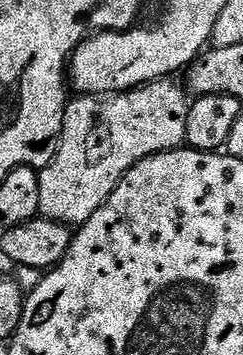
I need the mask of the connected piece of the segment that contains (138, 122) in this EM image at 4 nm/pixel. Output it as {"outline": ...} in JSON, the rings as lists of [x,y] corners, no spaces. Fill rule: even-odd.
{"outline":[[[177,80],[153,81],[141,85],[139,89],[130,89],[126,93],[116,93],[103,97],[78,95],[67,100],[64,111],[64,127],[58,140],[58,150],[51,161],[40,170],[40,207],[39,214],[53,221],[59,221],[71,227],[83,225],[116,191],[120,179],[136,163],[148,159],[157,153],[166,153],[169,149],[180,149],[186,145],[188,131],[188,111],[191,98],[187,90]]]}

